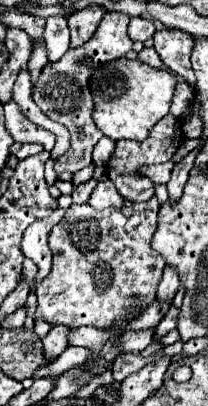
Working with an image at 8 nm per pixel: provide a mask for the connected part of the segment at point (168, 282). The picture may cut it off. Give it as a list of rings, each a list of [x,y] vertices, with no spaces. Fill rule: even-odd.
[[[166,266],[166,268],[164,268],[164,274],[162,274],[162,280],[160,280],[160,284],[158,284],[158,300],[162,302],[162,310],[164,310],[164,312],[168,312],[170,306],[168,306],[166,302],[174,298],[178,286],[180,286],[178,270]]]

